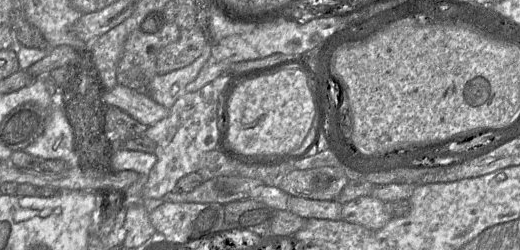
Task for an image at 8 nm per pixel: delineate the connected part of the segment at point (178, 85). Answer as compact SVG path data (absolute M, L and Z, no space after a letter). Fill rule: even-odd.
M210 45L203 54L190 65L181 69L157 74L147 87L147 94L158 104L172 108L174 103L186 93L186 86L194 81L210 56Z

